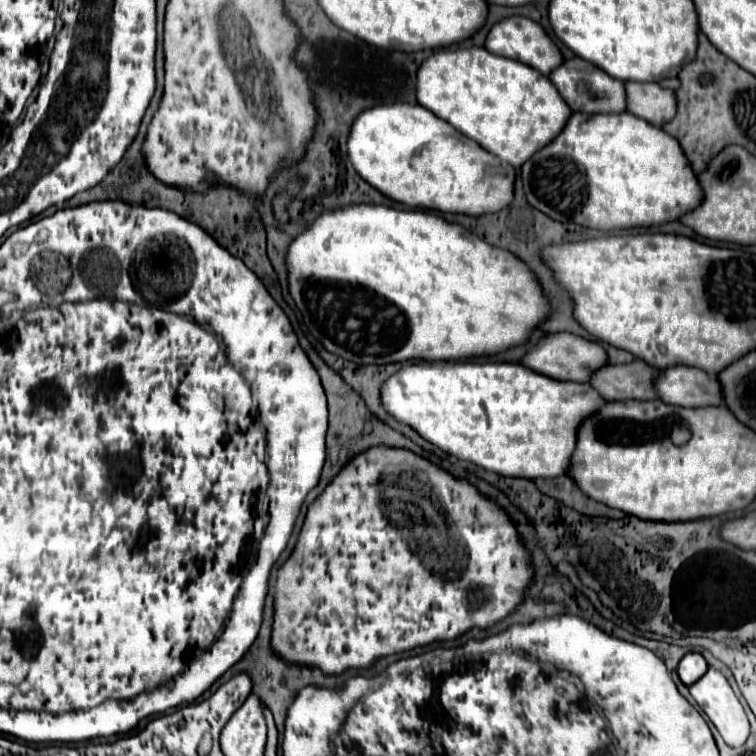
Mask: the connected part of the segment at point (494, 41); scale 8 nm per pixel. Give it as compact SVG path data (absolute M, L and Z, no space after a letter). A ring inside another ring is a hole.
M512 16L512 18L506 18L498 24L494 24L488 38L486 38L486 50L492 52L492 54L498 54L498 56L504 56L504 58L524 62L524 64L536 68L542 74L550 74L564 60L560 48L546 34L546 30L538 22L534 22L530 18L524 18L524 16Z

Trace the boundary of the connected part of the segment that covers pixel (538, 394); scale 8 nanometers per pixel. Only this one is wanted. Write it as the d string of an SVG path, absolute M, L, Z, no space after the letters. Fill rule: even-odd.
M434 362L406 366L390 376L382 386L382 402L400 422L412 426L422 438L430 440L448 454L470 460L486 470L514 478L558 478L572 468L578 428L590 414L606 406L602 394L590 384L558 382L522 364L494 362Z

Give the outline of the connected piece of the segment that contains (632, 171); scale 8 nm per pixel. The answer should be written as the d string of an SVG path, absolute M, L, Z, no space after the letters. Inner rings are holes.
M622 112L622 114L572 114L566 128L550 146L536 152L520 168L522 186L528 202L558 222L574 222L586 228L610 232L628 228L648 228L660 226L664 222L674 222L704 200L702 186L694 174L684 150L678 142L666 134L662 128L648 124L646 120Z

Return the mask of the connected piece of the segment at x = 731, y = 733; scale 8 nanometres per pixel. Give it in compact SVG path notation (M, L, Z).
M708 668L708 672L690 686L690 694L718 728L728 746L738 748L748 740L748 716L722 672Z

